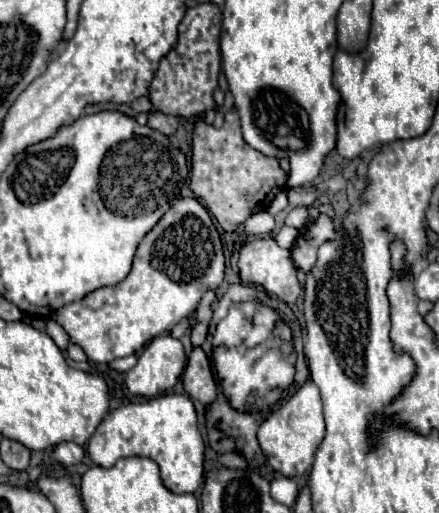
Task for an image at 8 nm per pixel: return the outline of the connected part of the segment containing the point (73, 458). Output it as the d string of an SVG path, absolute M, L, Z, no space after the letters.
M60 442L52 448L52 456L56 462L60 462L62 466L74 466L80 464L84 458L84 448L74 444L74 442Z

